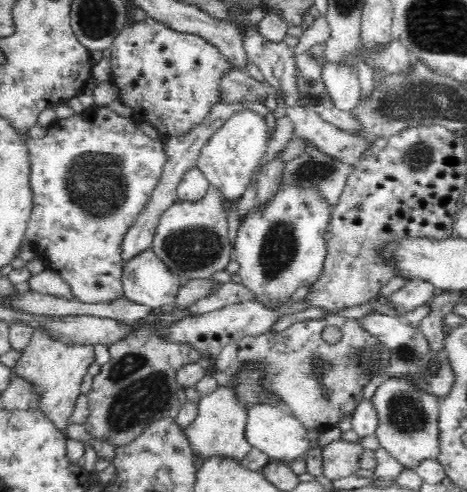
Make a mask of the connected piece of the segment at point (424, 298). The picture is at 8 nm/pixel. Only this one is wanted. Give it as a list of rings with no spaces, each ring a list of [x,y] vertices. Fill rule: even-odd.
[[[412,277],[406,286],[402,286],[398,292],[392,294],[391,306],[398,312],[408,312],[417,306],[427,304],[436,291],[432,282],[422,277]]]

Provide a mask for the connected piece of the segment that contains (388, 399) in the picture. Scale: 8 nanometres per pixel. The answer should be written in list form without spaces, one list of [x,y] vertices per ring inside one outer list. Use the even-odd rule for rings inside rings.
[[[385,380],[376,389],[372,396],[376,412],[378,413],[379,425],[375,435],[379,443],[388,454],[391,454],[406,468],[413,468],[418,459],[422,457],[436,457],[436,419],[438,416],[438,400],[431,396],[421,394],[413,390],[403,380]]]

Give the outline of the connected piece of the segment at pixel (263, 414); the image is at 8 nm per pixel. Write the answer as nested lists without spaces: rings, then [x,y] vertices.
[[[260,402],[252,403],[247,407],[245,437],[252,447],[266,452],[272,459],[280,459],[286,462],[296,457],[305,456],[305,453],[311,449],[306,434],[305,426],[281,405]]]

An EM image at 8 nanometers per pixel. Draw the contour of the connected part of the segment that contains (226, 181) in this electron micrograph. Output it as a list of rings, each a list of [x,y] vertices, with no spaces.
[[[260,109],[244,112],[228,120],[200,147],[195,156],[195,166],[220,193],[229,199],[236,199],[249,186],[256,166],[262,162],[268,141],[264,112]]]

